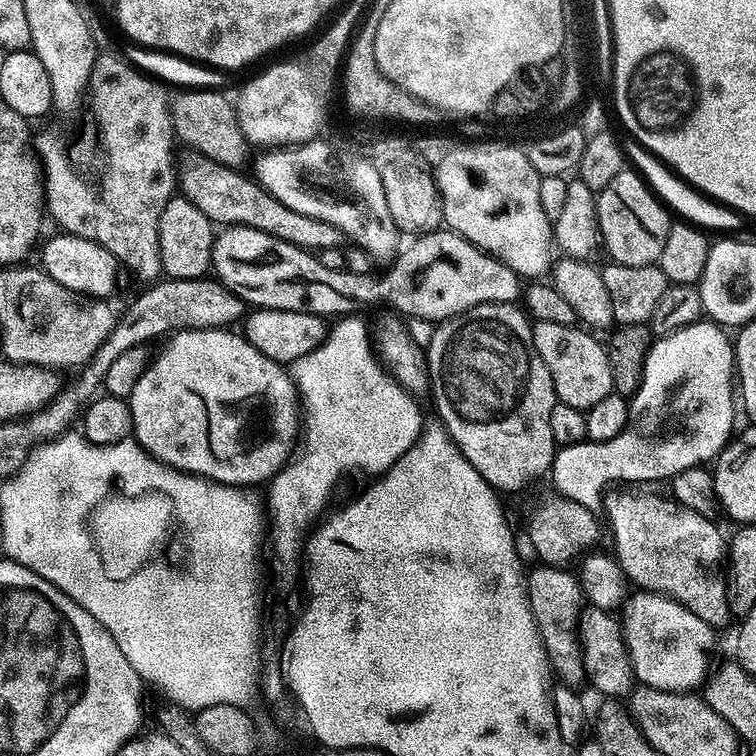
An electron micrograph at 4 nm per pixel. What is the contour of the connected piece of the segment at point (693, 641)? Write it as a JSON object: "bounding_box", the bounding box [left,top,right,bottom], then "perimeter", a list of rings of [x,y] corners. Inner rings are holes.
{"bounding_box":[622,590,714,692],"perimeter":[[[636,590],[622,609],[622,627],[632,668],[641,685],[667,692],[692,692],[705,683],[714,630],[698,614],[658,592]]]}

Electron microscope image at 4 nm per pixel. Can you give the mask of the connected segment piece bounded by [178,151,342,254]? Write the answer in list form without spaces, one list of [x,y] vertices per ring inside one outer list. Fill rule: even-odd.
[[[189,151],[187,155],[178,164],[179,195],[198,206],[198,210],[202,210],[213,225],[262,230],[262,234],[270,234],[282,242],[316,254],[327,248],[341,247],[341,234],[337,228],[330,226],[330,222],[322,222],[322,218],[310,218],[306,214],[298,214],[298,210],[290,210],[290,206],[282,206],[282,202],[271,196],[251,175],[243,176],[243,171],[227,168],[196,151]]]

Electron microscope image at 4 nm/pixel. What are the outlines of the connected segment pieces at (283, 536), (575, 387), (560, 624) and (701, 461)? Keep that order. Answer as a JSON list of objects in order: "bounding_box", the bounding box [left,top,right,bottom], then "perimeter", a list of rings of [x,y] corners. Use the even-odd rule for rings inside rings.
[{"bounding_box":[268,316,424,594],"perimeter":[[[351,316],[343,317],[339,319],[333,329],[332,327],[327,331],[323,343],[319,347],[311,351],[310,354],[303,355],[302,358],[293,361],[292,364],[292,377],[297,386],[297,393],[301,398],[302,412],[304,415],[304,437],[300,451],[301,454],[295,457],[295,460],[289,461],[280,472],[272,477],[269,481],[268,487],[270,492],[268,494],[268,504],[270,506],[270,538],[272,540],[272,562],[270,568],[272,570],[272,586],[273,588],[284,594],[290,591],[298,582],[301,581],[304,572],[304,559],[306,556],[306,543],[313,526],[317,523],[316,518],[324,508],[324,500],[329,496],[332,487],[336,484],[336,479],[339,478],[339,472],[342,470],[348,470],[350,468],[358,468],[366,472],[376,472],[372,474],[382,474],[388,470],[388,468],[398,460],[410,448],[410,446],[420,436],[420,430],[424,422],[422,414],[415,402],[417,400],[411,393],[405,391],[403,387],[393,377],[385,371],[383,365],[380,364],[379,359],[375,355],[375,351],[372,347],[372,340],[370,337],[370,330],[368,326],[360,320],[361,317]]]},{"bounding_box":[532,320,614,410],"perimeter":[[[541,320],[532,324],[532,348],[546,362],[546,370],[550,370],[557,401],[581,410],[602,402],[614,391],[607,347],[592,336],[595,335],[591,331],[576,324],[562,326],[559,322]]]},{"bounding_box":[526,566,586,689],"perimeter":[[[536,566],[527,573],[526,587],[530,610],[548,655],[548,667],[559,683],[579,689],[585,683],[584,659],[580,645],[580,614],[586,607],[580,581],[567,567]],[[557,676],[557,677],[556,677]]]},{"bounding_box":[550,318,738,513],"perimeter":[[[701,318],[669,336],[653,339],[646,358],[644,377],[635,396],[631,397],[628,421],[622,434],[597,444],[585,442],[565,448],[557,447],[550,469],[550,481],[556,487],[553,489],[559,495],[599,513],[602,497],[606,489],[612,486],[607,484],[615,480],[625,480],[628,486],[636,486],[632,484],[640,484],[643,480],[668,482],[682,470],[699,468],[715,461],[728,441],[733,439],[732,423],[736,420],[736,412],[738,416],[738,404],[734,399],[734,344],[724,332],[727,331],[721,325]]]}]

